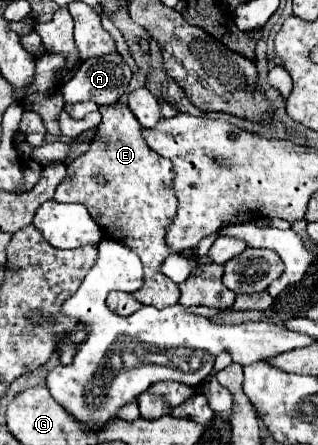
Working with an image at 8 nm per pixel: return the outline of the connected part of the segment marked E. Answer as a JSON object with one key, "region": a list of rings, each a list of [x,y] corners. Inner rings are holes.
{"region":[[[121,102],[111,106],[99,106],[103,122],[99,124],[99,132],[103,138],[93,142],[85,154],[67,166],[65,180],[57,186],[53,200],[61,202],[79,202],[87,206],[89,214],[101,226],[103,234],[109,238],[123,242],[133,252],[139,254],[145,270],[143,288],[133,296],[145,304],[155,306],[159,310],[177,304],[179,288],[167,276],[161,274],[161,264],[169,256],[169,248],[165,244],[165,228],[175,218],[177,202],[175,194],[171,194],[171,178],[173,166],[165,158],[159,158],[141,136],[141,124],[135,114]],[[95,174],[103,174],[107,184],[97,184]]]}

